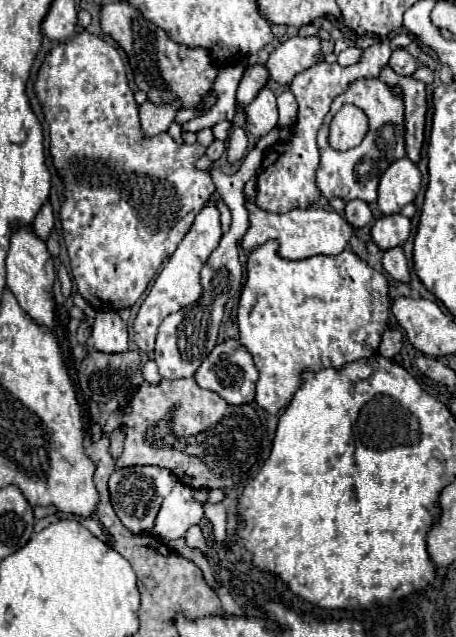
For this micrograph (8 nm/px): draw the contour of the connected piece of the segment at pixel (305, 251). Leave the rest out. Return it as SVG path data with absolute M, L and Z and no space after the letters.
M246 197L246 211L248 211L248 231L240 239L240 245L246 251L252 251L266 241L274 239L278 241L278 255L282 259L306 259L312 255L338 255L344 251L348 239L352 237L354 229L346 223L344 217L340 217L336 211L324 211L324 209L292 209L288 213L268 213L256 207Z

